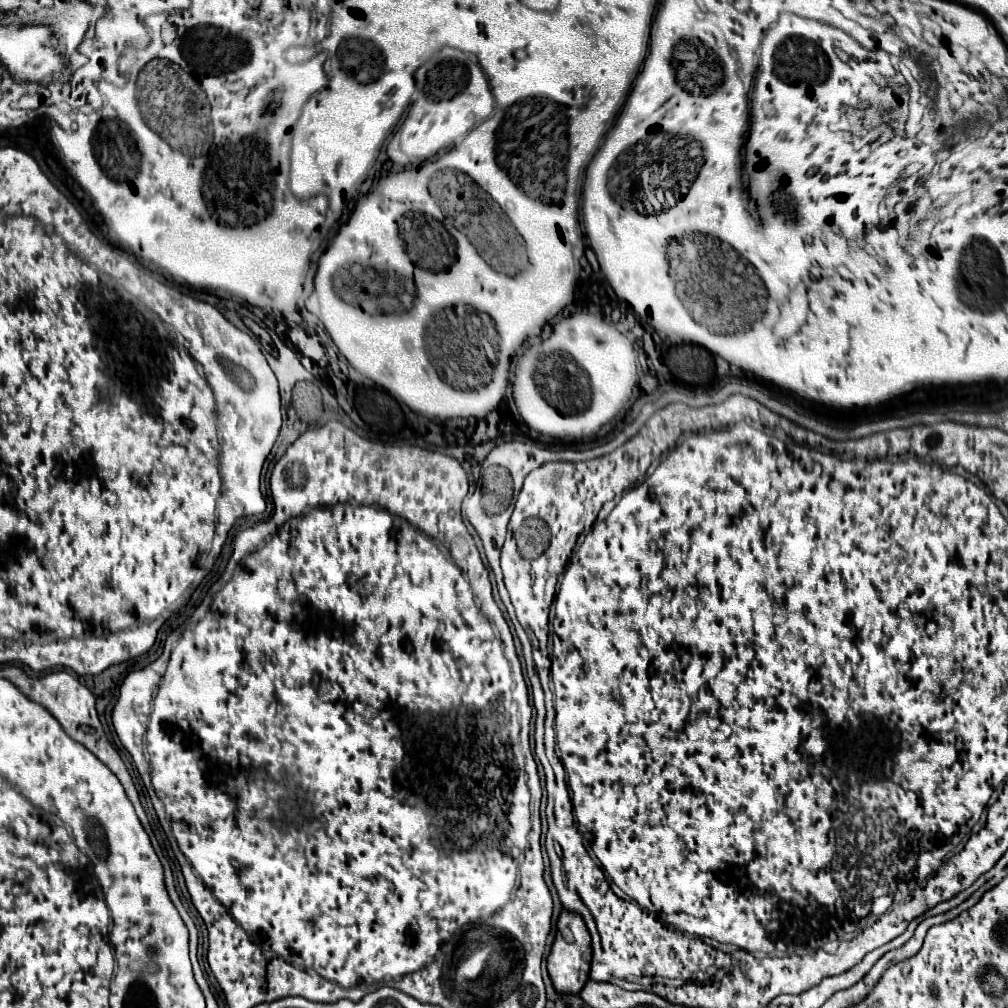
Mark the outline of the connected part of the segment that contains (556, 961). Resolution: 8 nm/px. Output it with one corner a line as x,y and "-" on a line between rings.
562,910
558,918
558,934
552,946
552,952
548,956
548,974
552,978
552,984
556,992
560,994
578,994
584,984
588,982
590,974
590,962
592,962
592,946
590,946
590,932
584,926
582,918
578,914

